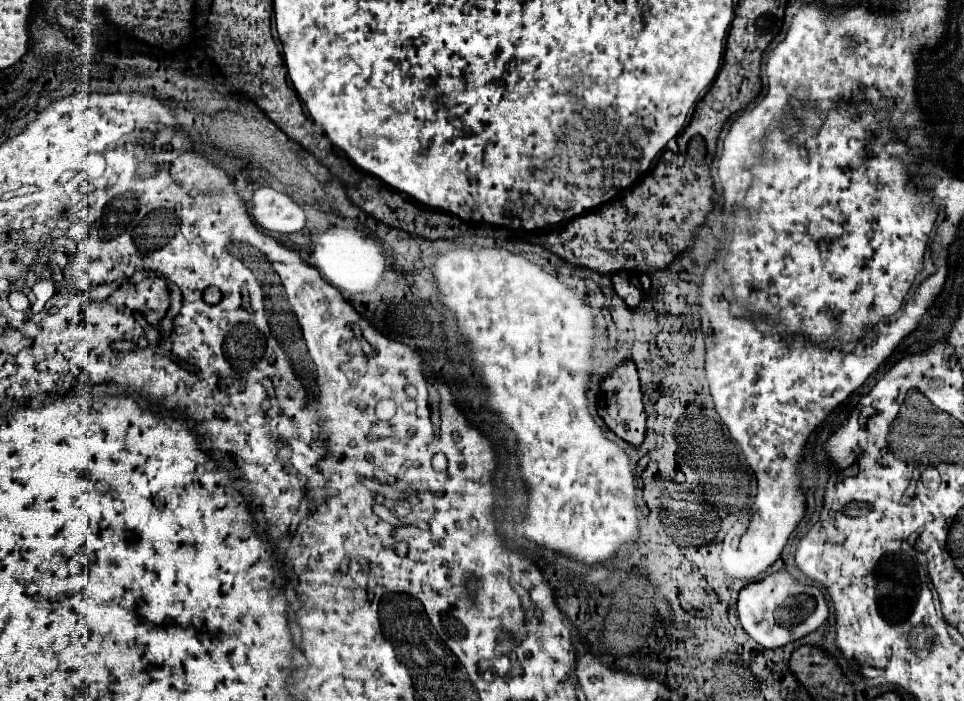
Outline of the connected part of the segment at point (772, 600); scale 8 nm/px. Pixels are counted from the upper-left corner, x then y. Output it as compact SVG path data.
M779 570L741 588L737 614L743 630L763 648L781 648L817 630L829 618L829 606L823 586L815 582L801 584L787 570Z

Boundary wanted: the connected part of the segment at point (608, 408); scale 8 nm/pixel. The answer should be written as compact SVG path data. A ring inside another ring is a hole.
M625 360L621 366L607 372L599 380L599 396L601 396L601 402L599 402L597 412L605 420L605 424L625 442L641 446L643 438L645 438L645 412L643 412L643 404L641 404L639 376L637 376L637 368L635 368L633 360Z

